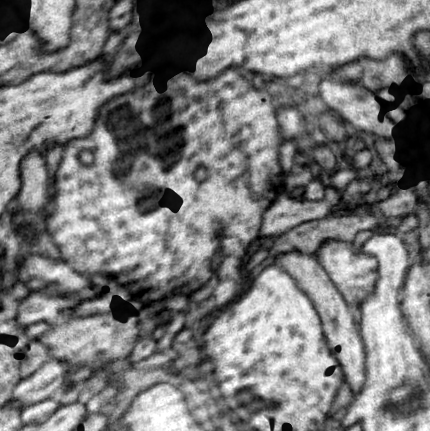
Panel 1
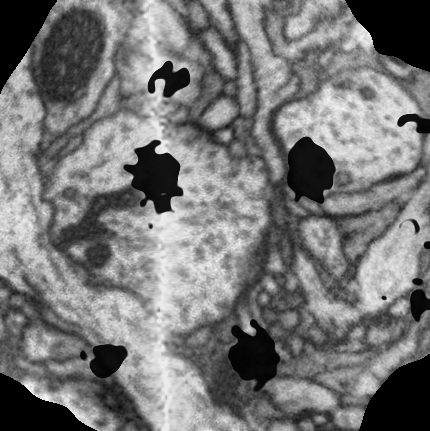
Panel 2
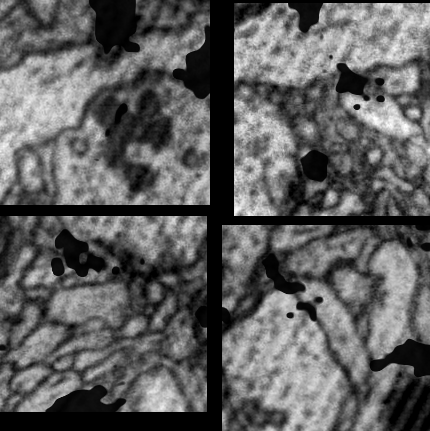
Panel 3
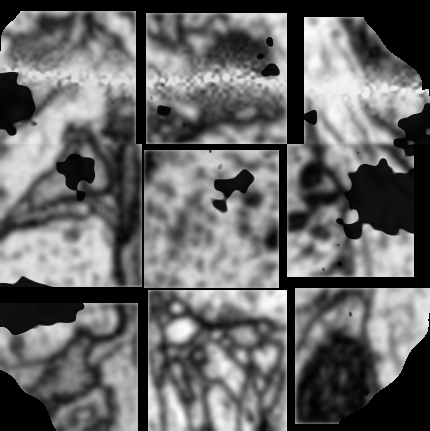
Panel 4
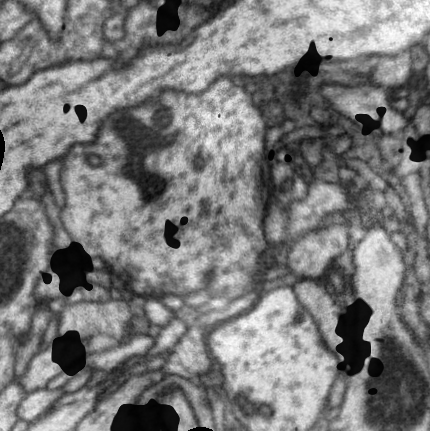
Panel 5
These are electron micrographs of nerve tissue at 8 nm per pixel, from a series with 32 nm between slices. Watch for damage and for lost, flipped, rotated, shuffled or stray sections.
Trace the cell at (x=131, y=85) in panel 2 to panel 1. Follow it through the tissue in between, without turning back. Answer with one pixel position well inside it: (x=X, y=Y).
(x=40, y=307)

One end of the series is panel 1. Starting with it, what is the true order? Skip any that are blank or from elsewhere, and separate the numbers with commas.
1, 3, 5, 2, 4

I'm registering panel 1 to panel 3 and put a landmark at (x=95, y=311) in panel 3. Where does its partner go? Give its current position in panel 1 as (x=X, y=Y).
(x=100, y=341)

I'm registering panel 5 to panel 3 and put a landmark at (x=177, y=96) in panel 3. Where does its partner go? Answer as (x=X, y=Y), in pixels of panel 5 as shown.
(x=186, y=104)

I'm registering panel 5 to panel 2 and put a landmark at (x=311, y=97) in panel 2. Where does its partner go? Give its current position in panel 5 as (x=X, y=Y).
(x=227, y=371)

